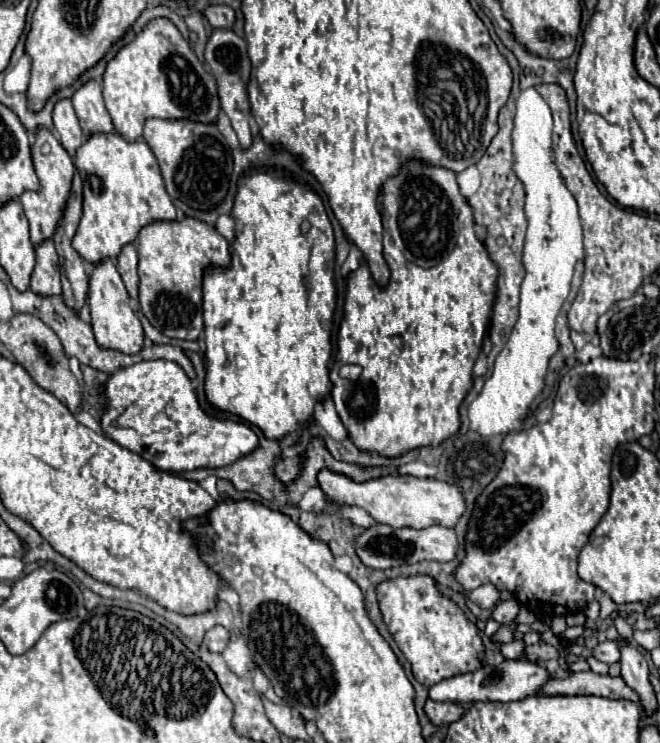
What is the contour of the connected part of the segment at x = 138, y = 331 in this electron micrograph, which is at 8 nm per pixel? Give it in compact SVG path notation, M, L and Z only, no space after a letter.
M101 259L93 265L89 277L89 299L87 305L91 309L91 327L95 333L95 341L103 345L103 349L117 349L121 353L137 353L143 347L143 327L129 305L127 289L119 277L113 259Z

